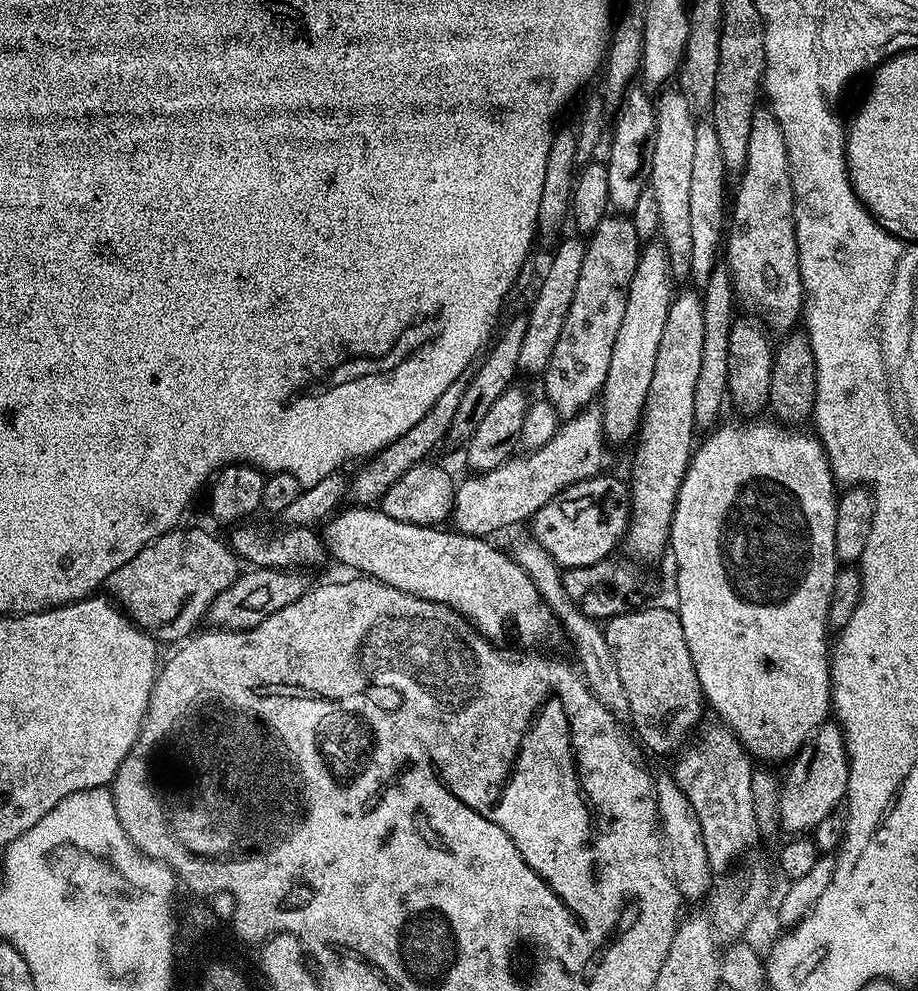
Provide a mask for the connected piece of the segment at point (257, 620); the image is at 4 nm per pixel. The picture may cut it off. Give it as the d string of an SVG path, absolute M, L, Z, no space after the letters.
M255 566L241 571L236 580L208 608L206 617L209 625L226 632L245 632L270 618L270 614L278 614L290 602L298 602L302 594L310 587L309 573L304 570L289 570L287 568L258 568Z

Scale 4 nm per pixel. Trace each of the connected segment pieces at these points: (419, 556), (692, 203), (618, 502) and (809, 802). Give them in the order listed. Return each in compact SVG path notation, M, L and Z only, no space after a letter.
M348 506L345 512L337 511L323 525L322 539L327 555L332 556L340 564L353 568L353 573L381 580L386 586L394 586L394 590L402 590L406 594L414 594L423 600L438 602L447 608L453 608L493 642L504 642L509 636L517 640L520 646L540 646L552 632L554 617L552 609L542 598L538 586L522 566L518 566L507 551L495 548L491 539L483 536L467 536L444 526L427 524L411 524L398 522L386 513L373 510L368 506Z
M699 121L695 128L693 173L689 189L689 225L691 244L691 274L695 285L703 286L719 261L718 252L722 250L728 216L726 202L726 180L728 173L725 168L718 136L711 121Z
M608 475L578 481L533 513L531 539L542 545L561 569L590 566L599 560L607 560L623 541L630 515L630 488L625 481L623 484L618 477Z
M821 724L792 757L787 768L788 773L783 773L780 785L780 827L788 834L811 833L822 818L835 813L845 803L848 795L848 751L839 724Z

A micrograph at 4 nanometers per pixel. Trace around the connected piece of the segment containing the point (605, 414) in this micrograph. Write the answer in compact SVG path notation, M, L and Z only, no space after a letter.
M660 242L645 243L634 270L634 278L630 278L622 326L618 326L618 338L614 338L614 350L610 353L610 370L606 370L604 390L598 397L600 421L611 439L624 440L639 429L647 390L654 375L658 344L674 297L672 284L674 277L670 270L667 247Z

